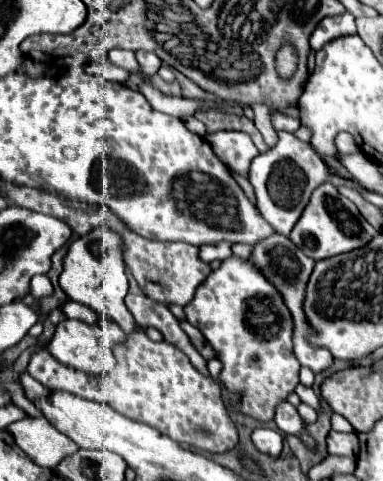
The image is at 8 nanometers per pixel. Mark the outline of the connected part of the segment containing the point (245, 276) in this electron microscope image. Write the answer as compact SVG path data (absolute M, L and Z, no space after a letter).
M224 259L222 265L206 277L206 283L202 283L194 299L184 305L186 319L202 331L206 341L214 347L216 359L222 363L220 381L230 393L240 395L240 403L246 409L246 415L258 419L258 421L272 421L274 419L274 405L278 401L286 401L290 393L294 393L296 385L300 383L298 371L300 365L292 353L292 317L286 309L280 293L258 273L254 265L250 265L244 259Z

